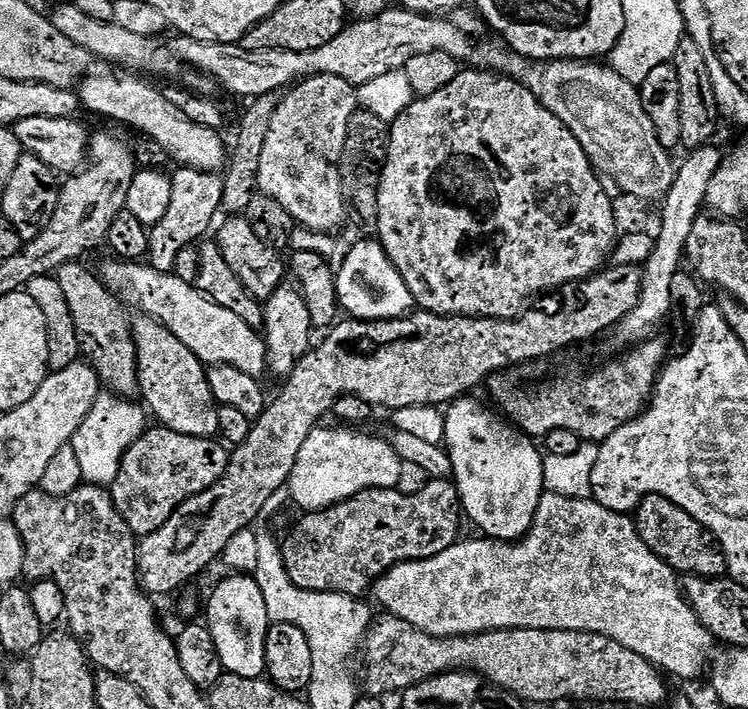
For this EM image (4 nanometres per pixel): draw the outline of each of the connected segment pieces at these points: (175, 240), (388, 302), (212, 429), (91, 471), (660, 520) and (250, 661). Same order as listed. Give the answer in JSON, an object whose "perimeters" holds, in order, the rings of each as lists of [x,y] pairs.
{"perimeters":[[[[177,167],[175,171],[171,173],[170,206],[162,222],[155,224],[148,233],[149,248],[146,257],[147,263],[153,268],[167,273],[173,271],[178,254],[193,247],[201,239],[199,236],[211,226],[212,219],[221,211],[223,202],[223,175],[199,172],[193,168]]],[[[360,238],[335,269],[336,289],[341,309],[353,320],[398,320],[413,311],[414,301],[402,274],[390,262],[376,238]]],[[[137,319],[132,326],[132,337],[136,347],[139,395],[144,396],[147,411],[156,415],[155,423],[199,440],[215,437],[218,433],[218,405],[210,390],[205,364],[157,320]]],[[[102,394],[94,402],[90,414],[86,414],[86,418],[82,418],[82,426],[78,426],[78,430],[73,434],[71,446],[78,456],[79,465],[82,466],[84,480],[89,485],[111,486],[114,478],[118,478],[122,458],[128,453],[130,446],[134,446],[134,442],[138,442],[138,438],[144,435],[146,431],[146,423],[144,424],[145,409],[139,403],[137,403],[138,405],[132,403],[136,402],[128,398],[121,398],[115,394]]],[[[648,496],[637,506],[634,519],[636,529],[646,546],[662,558],[678,574],[720,578],[727,573],[728,563],[716,537],[707,532],[686,510],[674,506],[661,496]]],[[[246,574],[226,576],[226,579],[213,590],[208,604],[206,600],[205,614],[207,626],[211,631],[211,637],[214,638],[225,671],[233,676],[259,679],[267,671],[265,642],[272,623],[266,614],[262,590],[258,588],[255,579]]]]}

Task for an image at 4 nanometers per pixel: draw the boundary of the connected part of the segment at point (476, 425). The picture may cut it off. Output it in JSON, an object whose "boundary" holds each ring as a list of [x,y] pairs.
{"boundary":[[[472,394],[461,396],[447,405],[444,412],[443,447],[452,463],[452,476],[460,495],[460,507],[463,515],[467,519],[469,516],[484,531],[481,533],[485,537],[509,542],[523,540],[532,528],[538,502],[546,491],[544,456],[540,448],[536,449],[537,441],[533,437],[524,435],[515,424],[497,414],[491,407],[488,409],[486,405],[479,404],[474,397]]]}

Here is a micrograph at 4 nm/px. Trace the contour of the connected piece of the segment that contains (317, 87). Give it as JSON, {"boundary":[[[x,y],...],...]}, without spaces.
{"boundary":[[[310,76],[283,93],[283,100],[270,123],[270,132],[266,136],[261,165],[258,167],[259,191],[274,198],[274,202],[278,202],[278,206],[282,206],[282,210],[286,210],[286,214],[290,214],[293,221],[309,233],[336,232],[346,224],[340,159],[346,146],[346,130],[350,126],[350,118],[357,111],[356,88],[350,82],[346,82],[346,78]]]}

